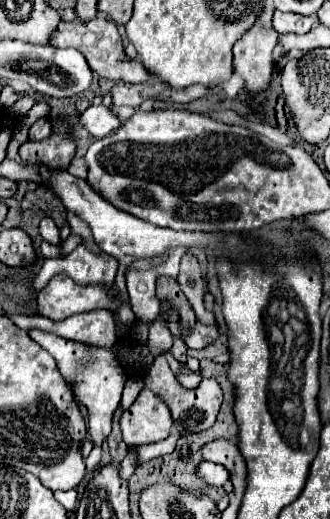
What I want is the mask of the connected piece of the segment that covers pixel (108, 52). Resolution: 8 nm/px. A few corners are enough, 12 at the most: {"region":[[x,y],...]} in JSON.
{"region":[[96,17],[60,21],[48,43],[84,53],[100,77],[144,83],[126,59],[118,27]]}

